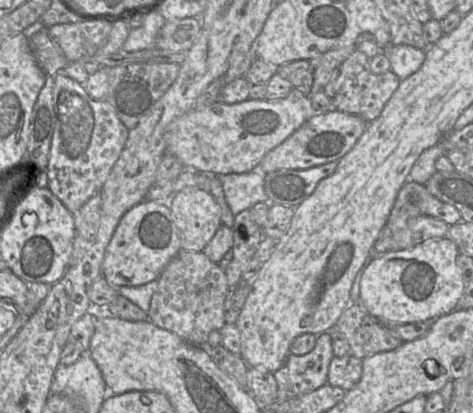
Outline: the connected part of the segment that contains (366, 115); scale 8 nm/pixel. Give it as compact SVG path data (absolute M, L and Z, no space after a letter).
M365 69L344 82L333 97L333 102L338 111L371 122L380 115L400 82L401 80L391 70L373 74Z

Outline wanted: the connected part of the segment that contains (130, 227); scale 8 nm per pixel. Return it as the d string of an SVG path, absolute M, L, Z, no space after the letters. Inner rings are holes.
M143 200L120 219L105 250L102 276L114 287L136 287L157 280L167 264L182 251L180 231L168 203Z

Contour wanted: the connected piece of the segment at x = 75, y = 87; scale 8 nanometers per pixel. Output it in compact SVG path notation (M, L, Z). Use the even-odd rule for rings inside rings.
M64 74L54 76L53 106L56 123L46 168L47 187L73 214L102 188L129 129L105 101L92 99L83 84Z

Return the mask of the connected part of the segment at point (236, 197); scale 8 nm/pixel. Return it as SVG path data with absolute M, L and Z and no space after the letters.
M254 169L250 172L219 175L225 200L234 216L257 203L268 202L264 190L265 174L260 169Z

